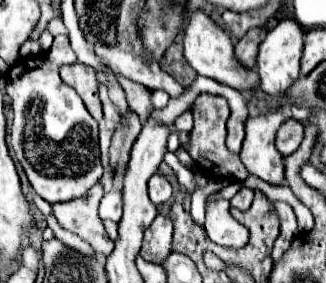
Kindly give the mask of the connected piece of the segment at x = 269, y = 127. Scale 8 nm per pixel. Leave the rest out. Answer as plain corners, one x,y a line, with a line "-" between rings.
272,111
260,117
248,117
246,123
246,139
240,151
240,159
250,175
270,183
284,185
284,167
282,155
274,147
274,137
278,127
288,119
284,111

